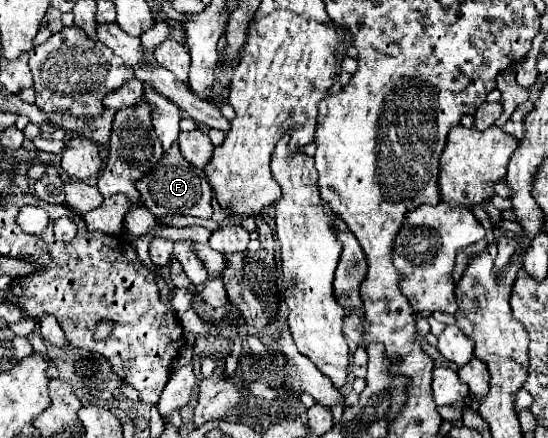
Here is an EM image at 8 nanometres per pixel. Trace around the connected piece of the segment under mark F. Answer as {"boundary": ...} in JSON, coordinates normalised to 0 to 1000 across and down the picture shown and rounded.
{"boundary":[[[318,331],[307,354],[296,358],[288,390],[281,386],[263,404],[255,418],[248,418],[263,445],[263,468],[277,477],[288,500],[314,495],[314,491],[354,491],[369,500],[383,500],[387,491],[387,436],[380,427],[380,409],[369,386],[350,381],[339,363],[332,363],[325,331]]]}

